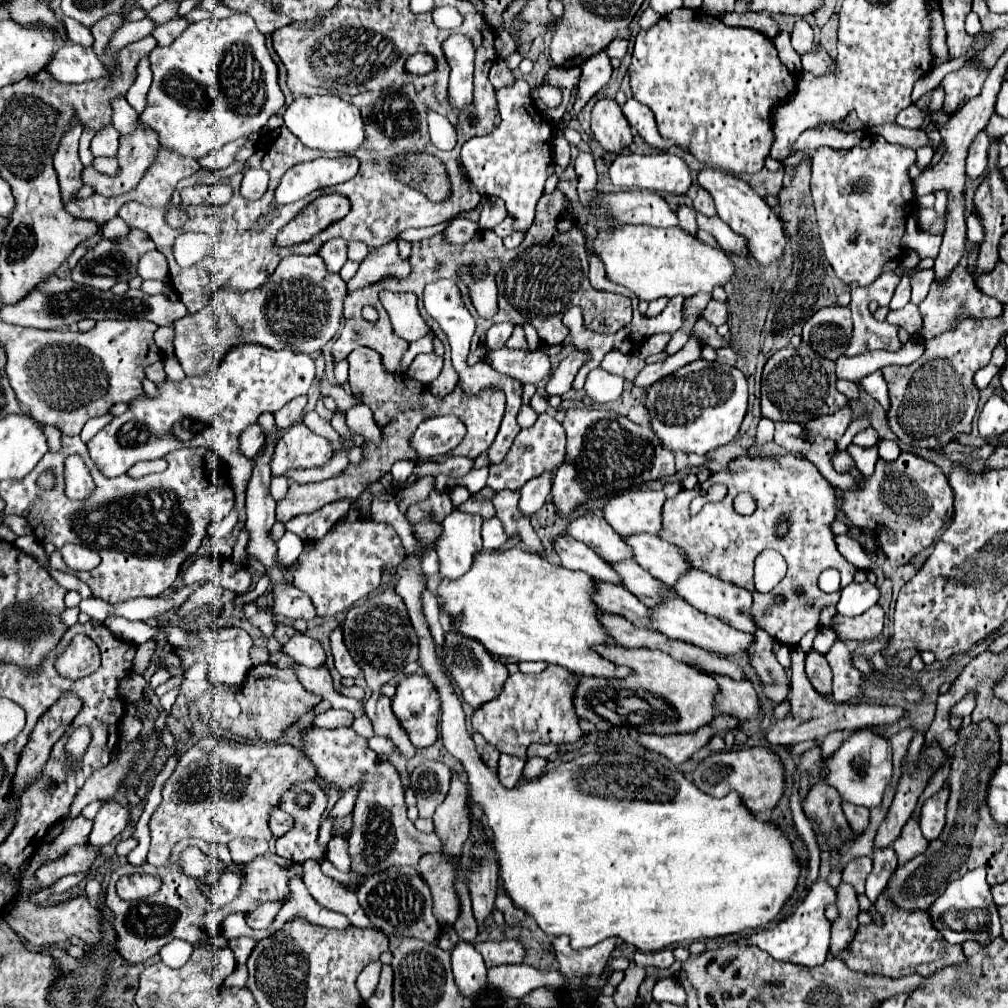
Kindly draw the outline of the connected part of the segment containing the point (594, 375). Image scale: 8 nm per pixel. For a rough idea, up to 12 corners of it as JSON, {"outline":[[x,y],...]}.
{"outline":[[603,368],[589,372],[585,392],[605,404],[621,396],[625,380]]}

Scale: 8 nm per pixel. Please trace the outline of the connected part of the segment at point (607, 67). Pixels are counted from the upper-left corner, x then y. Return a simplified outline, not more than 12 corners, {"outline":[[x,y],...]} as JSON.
{"outline":[[605,52],[581,64],[573,112],[558,127],[581,108],[609,82],[611,64]]}

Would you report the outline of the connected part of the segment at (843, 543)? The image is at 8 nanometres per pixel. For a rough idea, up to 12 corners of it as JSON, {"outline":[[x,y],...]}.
{"outline":[[835,536],[839,554],[859,570],[873,570],[873,560],[859,542]]}

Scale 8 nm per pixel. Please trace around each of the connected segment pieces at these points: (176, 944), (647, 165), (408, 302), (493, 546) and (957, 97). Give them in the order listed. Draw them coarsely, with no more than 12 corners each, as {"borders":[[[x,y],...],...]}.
{"borders":[[[171,940],[159,950],[163,964],[177,968],[185,964],[193,946],[185,940]],[[619,154],[621,188],[685,194],[693,182],[675,154]],[[381,292],[395,334],[407,342],[431,334],[415,294]],[[496,516],[483,522],[485,550],[497,550],[507,540]],[[975,62],[949,72],[941,110],[955,114],[963,100],[979,96],[987,70]]]}

